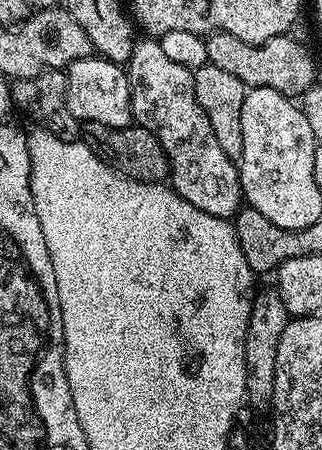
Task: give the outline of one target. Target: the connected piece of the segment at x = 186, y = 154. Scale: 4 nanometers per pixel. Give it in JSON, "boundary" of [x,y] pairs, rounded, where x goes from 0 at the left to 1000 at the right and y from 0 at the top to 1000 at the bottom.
{"boundary":[[[469,80],[435,82],[407,104],[407,131],[388,140],[388,153],[407,182],[407,260],[429,278],[460,287],[519,340],[531,420],[587,444],[606,462],[624,462],[624,471],[649,471],[649,480],[727,487],[758,456],[742,373],[733,353],[686,338],[686,320],[674,320],[674,302],[661,302],[661,284],[649,284],[649,258],[637,258],[612,231],[612,213],[599,204],[599,158],[512,124],[494,91]]]}

